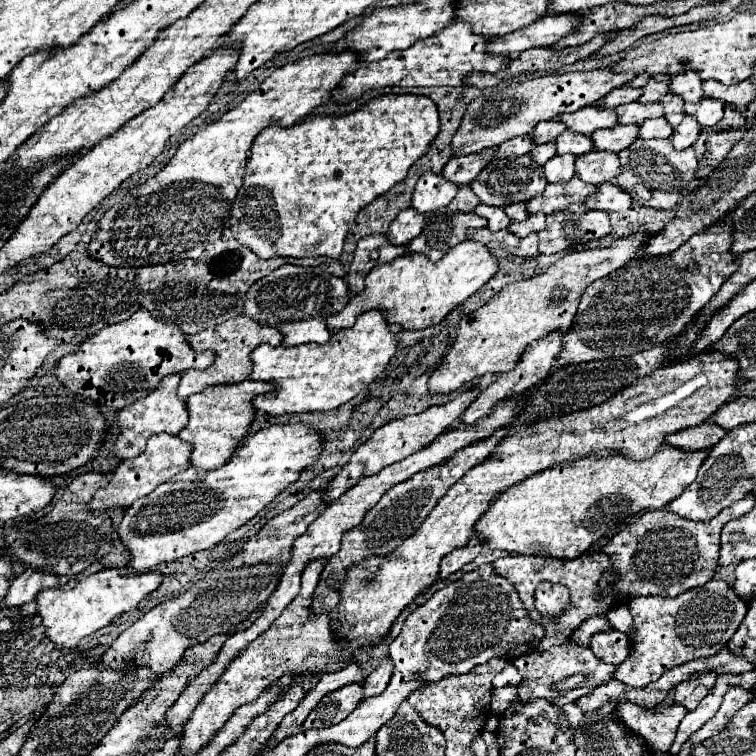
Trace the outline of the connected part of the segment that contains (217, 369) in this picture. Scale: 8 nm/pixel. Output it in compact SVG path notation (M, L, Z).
M237 316L233 320L227 320L227 322L219 324L219 326L215 326L215 328L207 328L203 332L195 334L195 336L189 336L187 342L197 352L213 350L215 352L215 362L205 370L189 370L189 372L181 374L181 382L179 382L179 388L177 388L177 396L181 400L189 398L195 392L203 392L207 386L213 386L213 384L233 384L233 382L245 380L249 376L249 372L251 372L249 354L253 352L253 348L257 348L259 344L279 346L281 344L281 332L271 328L271 326L253 322L247 316Z

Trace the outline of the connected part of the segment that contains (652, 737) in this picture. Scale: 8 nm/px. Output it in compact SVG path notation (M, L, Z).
M629 700L621 702L617 706L617 712L623 718L625 726L637 732L655 752L669 750L669 746L673 744L677 726L687 714L685 706L677 702L657 710L657 708L641 708L639 704L633 704Z

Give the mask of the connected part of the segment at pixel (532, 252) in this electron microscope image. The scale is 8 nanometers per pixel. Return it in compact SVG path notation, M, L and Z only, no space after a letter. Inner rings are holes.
M529 234L529 236L525 236L525 238L519 242L519 246L513 250L513 254L515 254L515 256L537 256L537 254L539 254L537 246L539 246L537 234Z

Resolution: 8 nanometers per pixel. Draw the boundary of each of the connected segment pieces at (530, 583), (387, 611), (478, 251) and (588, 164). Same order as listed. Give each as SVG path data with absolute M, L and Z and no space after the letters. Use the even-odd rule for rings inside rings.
M593 552L593 554L581 554L581 556L577 556L577 558L573 558L573 560L553 560L551 556L505 556L505 558L499 558L499 560L495 560L493 564L493 570L499 574L499 576L503 576L503 578L507 578L513 586L515 586L515 590L517 590L517 594L519 594L519 598L521 598L521 602L523 602L523 606L525 606L525 610L529 612L529 616L531 616L531 620L533 622L537 622L537 624L541 624L543 628L545 628L545 638L541 640L541 644L539 644L539 652L545 652L545 650L549 650L551 646L561 646L561 644L565 644L565 642L569 642L569 636L575 632L577 627L589 616L593 616L593 614L605 614L609 608L611 608L611 604L613 604L613 598L611 596L607 596L607 598L599 598L597 594L595 594L595 588L597 588L597 582L599 582L599 578L601 578L601 574L605 572L605 570L609 570L609 558L603 554L603 552ZM543 580L549 580L549 582L559 582L559 584L565 584L567 588L569 588L570 592L570 605L565 610L565 614L559 618L559 622L549 622L549 620L541 620L541 616L539 616L539 612L535 610L535 606L533 606L533 590L535 590L535 586L539 584L539 582L543 582Z
M701 352L685 362L669 364L649 378L637 380L605 404L571 416L535 422L529 430L517 430L513 436L505 438L485 462L473 466L447 490L419 530L409 536L397 552L385 558L367 558L349 568L347 580L339 590L341 602L329 614L335 634L349 642L349 652L377 644L393 626L401 610L437 580L441 558L471 540L475 524L487 512L495 494L541 470L603 450L621 452L633 460L645 460L659 450L667 434L699 426L703 420L711 418L711 414L733 396L735 388L737 362L719 352ZM365 576L373 576L373 580L365 580Z
M461 242L437 262L431 262L427 256L417 252L409 252L389 264L373 268L365 278L365 290L355 294L341 312L333 312L333 316L327 320L327 328L331 334L335 334L341 328L349 328L359 314L375 308L385 314L385 320L391 326L423 330L439 324L453 308L475 294L495 272L495 258L489 254L487 246L479 242Z
M591 150L583 154L581 158L577 158L575 162L575 176L595 186L613 180L619 172L621 172L621 164L619 164L617 154L605 152L605 150L601 152Z

